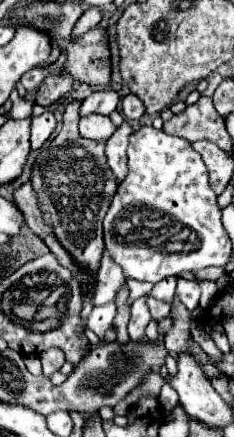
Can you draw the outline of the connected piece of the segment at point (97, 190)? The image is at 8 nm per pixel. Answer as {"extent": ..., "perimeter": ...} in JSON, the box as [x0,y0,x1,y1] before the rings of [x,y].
{"extent":[32,101,118,275],"perimeter":[[[72,101],[64,109],[62,131],[40,149],[32,165],[32,187],[38,197],[42,219],[52,227],[60,245],[68,251],[76,267],[86,275],[96,275],[100,257],[104,253],[102,219],[110,207],[118,181],[106,161],[106,141],[82,137],[70,125],[70,113],[78,111],[80,103]]]}

